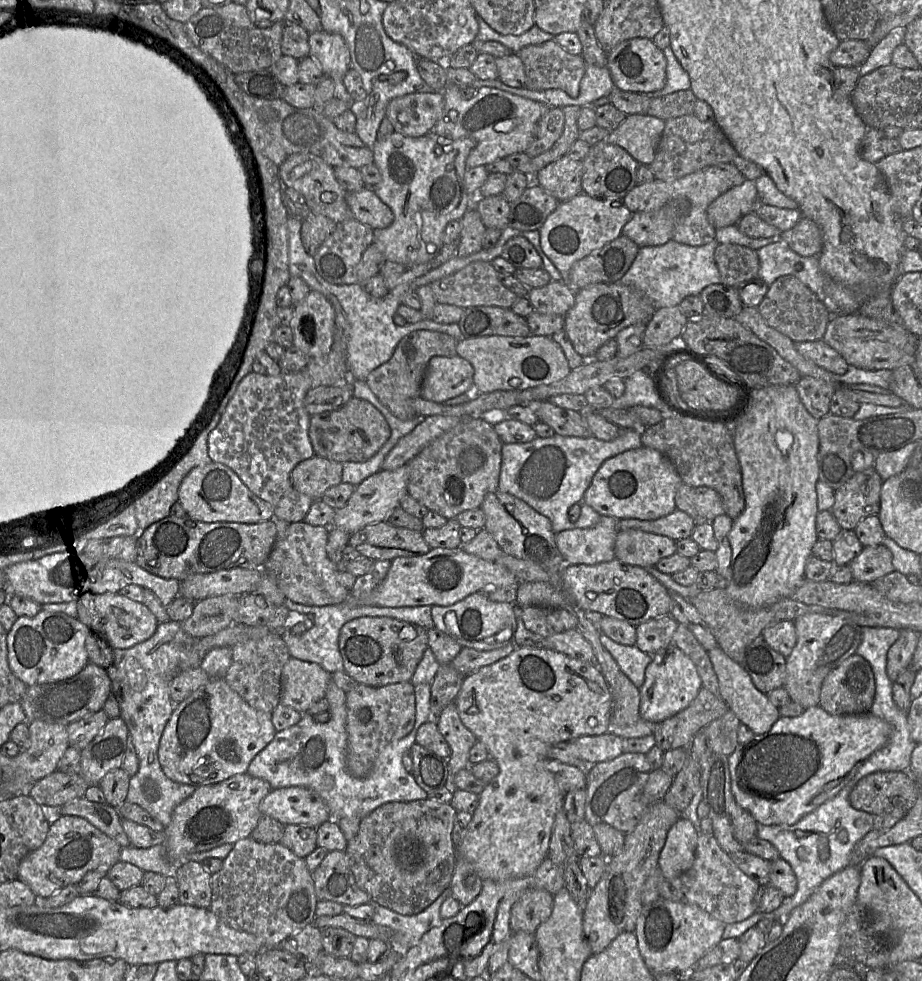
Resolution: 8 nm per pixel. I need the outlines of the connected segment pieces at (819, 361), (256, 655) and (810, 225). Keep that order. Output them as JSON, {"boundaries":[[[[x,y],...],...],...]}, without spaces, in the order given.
{"boundaries":[[[[823,339],[815,341],[794,342],[797,351],[817,366],[834,374],[844,374],[849,364],[846,360]]],[[[271,632],[263,638],[237,644],[231,650],[232,662],[223,679],[250,706],[272,713],[281,703],[281,674],[284,665],[291,657],[282,636]]],[[[803,217],[789,230],[780,233],[782,241],[800,256],[819,255],[822,249],[822,235],[818,225]]]]}

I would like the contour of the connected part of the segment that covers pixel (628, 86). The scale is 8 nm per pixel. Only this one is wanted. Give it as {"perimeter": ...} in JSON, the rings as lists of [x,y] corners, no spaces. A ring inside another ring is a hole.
{"perimeter":[[[633,38],[618,44],[607,54],[607,67],[614,85],[623,91],[655,92],[666,84],[666,58],[663,51],[648,38]]]}

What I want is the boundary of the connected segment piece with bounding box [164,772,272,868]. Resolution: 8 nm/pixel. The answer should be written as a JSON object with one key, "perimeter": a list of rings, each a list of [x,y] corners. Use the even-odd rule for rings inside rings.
{"perimeter":[[[247,772],[219,783],[197,787],[191,796],[174,808],[171,821],[164,829],[164,844],[169,858],[176,863],[176,868],[190,861],[187,860],[189,854],[207,851],[223,844],[234,844],[250,837],[262,816],[259,805],[271,790],[267,781]]]}

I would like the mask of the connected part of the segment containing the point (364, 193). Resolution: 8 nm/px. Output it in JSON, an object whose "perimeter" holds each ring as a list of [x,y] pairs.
{"perimeter":[[[366,186],[355,192],[348,192],[346,202],[352,217],[373,230],[387,228],[394,220],[390,207],[378,197],[371,187]]]}

